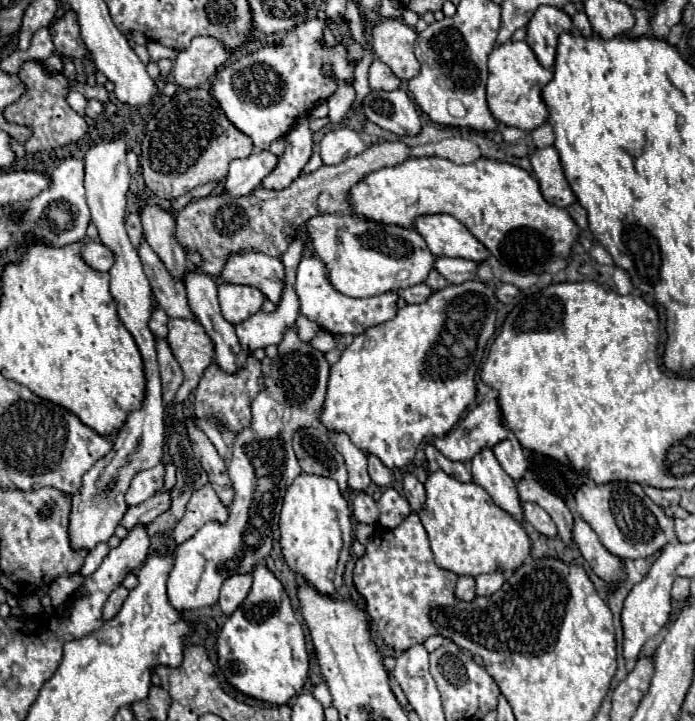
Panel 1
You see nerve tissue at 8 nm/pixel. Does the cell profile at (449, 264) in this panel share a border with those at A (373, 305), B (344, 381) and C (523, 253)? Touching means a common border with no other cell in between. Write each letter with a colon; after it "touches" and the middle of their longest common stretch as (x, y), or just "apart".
A: apart
B: touches (462, 282)
C: apart

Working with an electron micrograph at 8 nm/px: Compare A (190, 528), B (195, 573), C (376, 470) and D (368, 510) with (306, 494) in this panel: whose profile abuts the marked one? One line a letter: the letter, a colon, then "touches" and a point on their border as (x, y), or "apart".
A: apart
B: touches (283, 499)
C: apart
D: touches (351, 512)

